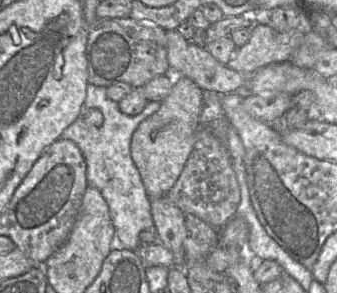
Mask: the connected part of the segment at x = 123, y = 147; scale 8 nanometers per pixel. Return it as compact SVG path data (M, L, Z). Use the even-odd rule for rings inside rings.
M87 84L84 108L79 117L62 132L60 138L77 144L86 161L88 185L97 188L108 205L115 229L113 248L135 251L148 244L141 243L141 231L151 232L157 241L157 230L151 214L150 199L131 156L131 138L139 124L159 110L161 101L149 101L141 113L129 116L121 112L118 102L107 96L106 88ZM93 108L99 109L104 117L103 124L99 127L88 125L83 116L88 109Z

